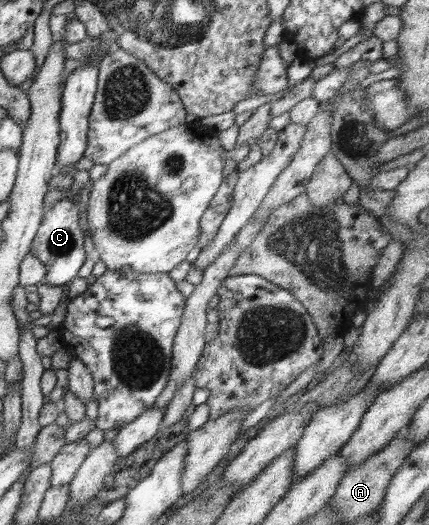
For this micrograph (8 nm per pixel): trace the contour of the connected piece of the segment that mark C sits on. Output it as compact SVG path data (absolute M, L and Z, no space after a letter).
M62 199L52 207L46 208L41 226L33 239L31 255L37 258L46 269L45 284L63 286L75 278L86 261L87 254L83 244L83 230L79 227L79 205L68 199Z

